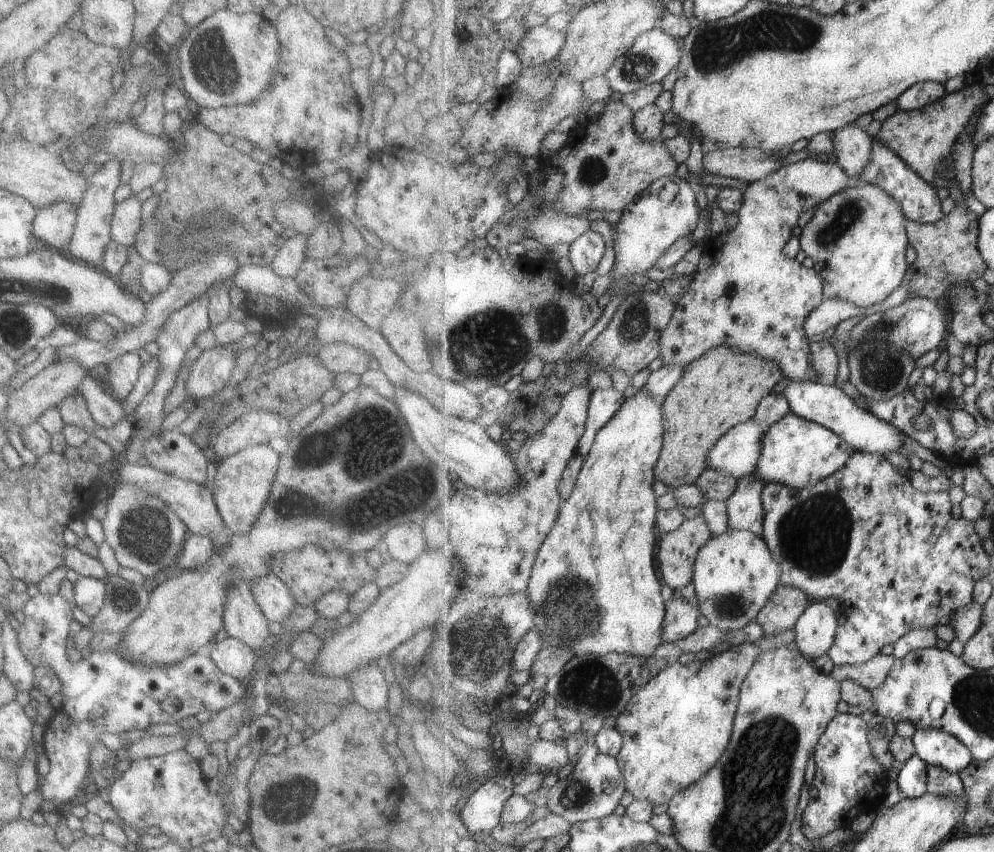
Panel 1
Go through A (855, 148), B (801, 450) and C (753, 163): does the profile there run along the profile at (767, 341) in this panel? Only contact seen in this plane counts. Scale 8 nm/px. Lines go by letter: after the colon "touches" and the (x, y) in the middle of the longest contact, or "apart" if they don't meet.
A: touches (843, 169)
B: apart
C: touches (765, 177)

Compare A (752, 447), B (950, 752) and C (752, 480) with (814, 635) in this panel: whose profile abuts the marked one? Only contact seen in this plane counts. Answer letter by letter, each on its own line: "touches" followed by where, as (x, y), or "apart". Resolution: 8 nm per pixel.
A: apart
B: apart
C: apart

